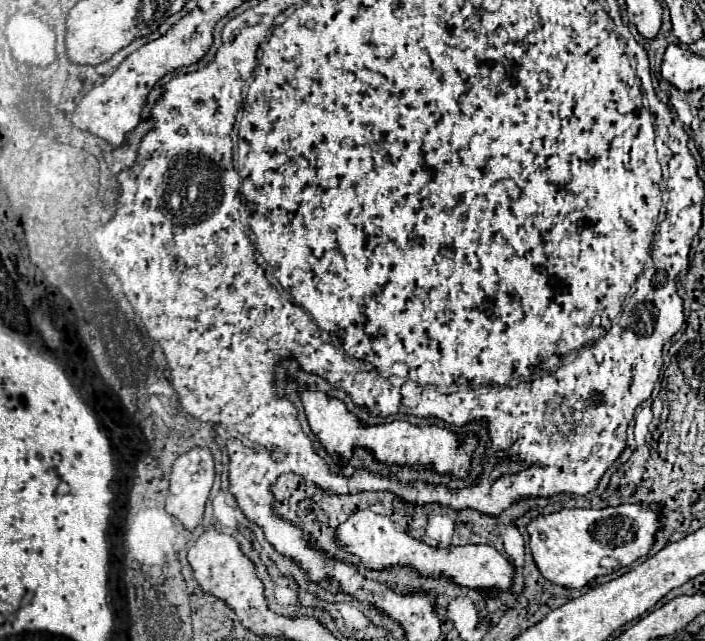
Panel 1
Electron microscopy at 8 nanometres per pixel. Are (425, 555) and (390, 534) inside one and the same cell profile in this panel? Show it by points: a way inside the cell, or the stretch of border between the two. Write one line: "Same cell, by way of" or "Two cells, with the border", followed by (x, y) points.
Same cell, by way of (419, 550)

